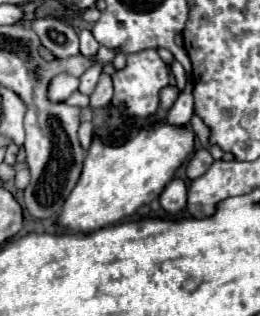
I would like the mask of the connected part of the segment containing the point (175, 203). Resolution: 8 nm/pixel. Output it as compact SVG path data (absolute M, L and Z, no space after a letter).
M173 178L165 186L165 190L161 192L159 202L161 202L163 210L169 214L181 212L185 208L185 202L187 202L187 184L181 178Z

